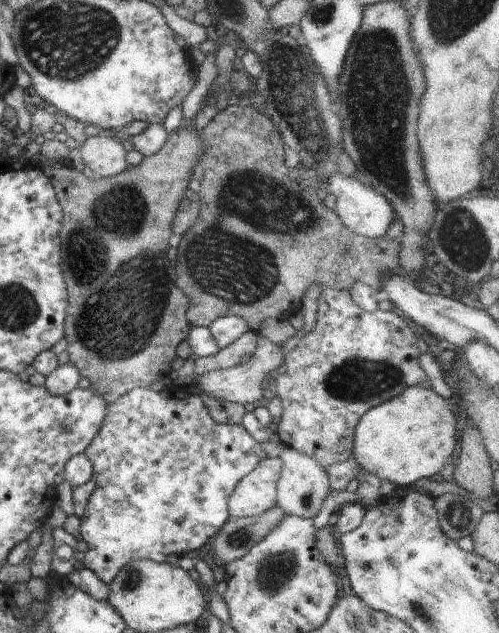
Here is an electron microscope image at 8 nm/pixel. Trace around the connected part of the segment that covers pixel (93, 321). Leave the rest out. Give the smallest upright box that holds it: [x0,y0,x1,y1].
[38,122,204,404]

